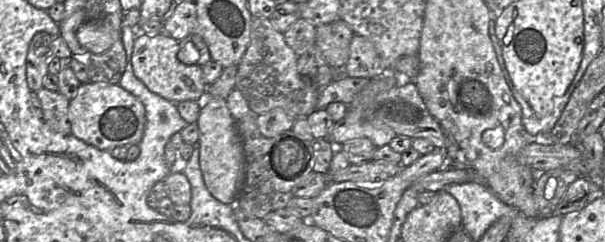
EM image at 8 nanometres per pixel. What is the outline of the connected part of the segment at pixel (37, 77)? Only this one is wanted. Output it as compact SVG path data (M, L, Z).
M46 32L37 33L31 40L26 58L26 81L31 92L43 88L43 82L48 75L48 64L52 54L54 37Z

